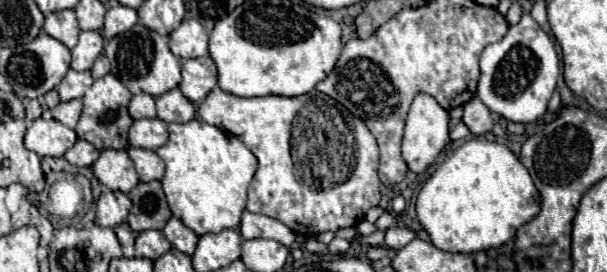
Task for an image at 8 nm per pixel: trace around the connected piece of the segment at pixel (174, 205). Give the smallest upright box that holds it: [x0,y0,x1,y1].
[156,119,258,235]

